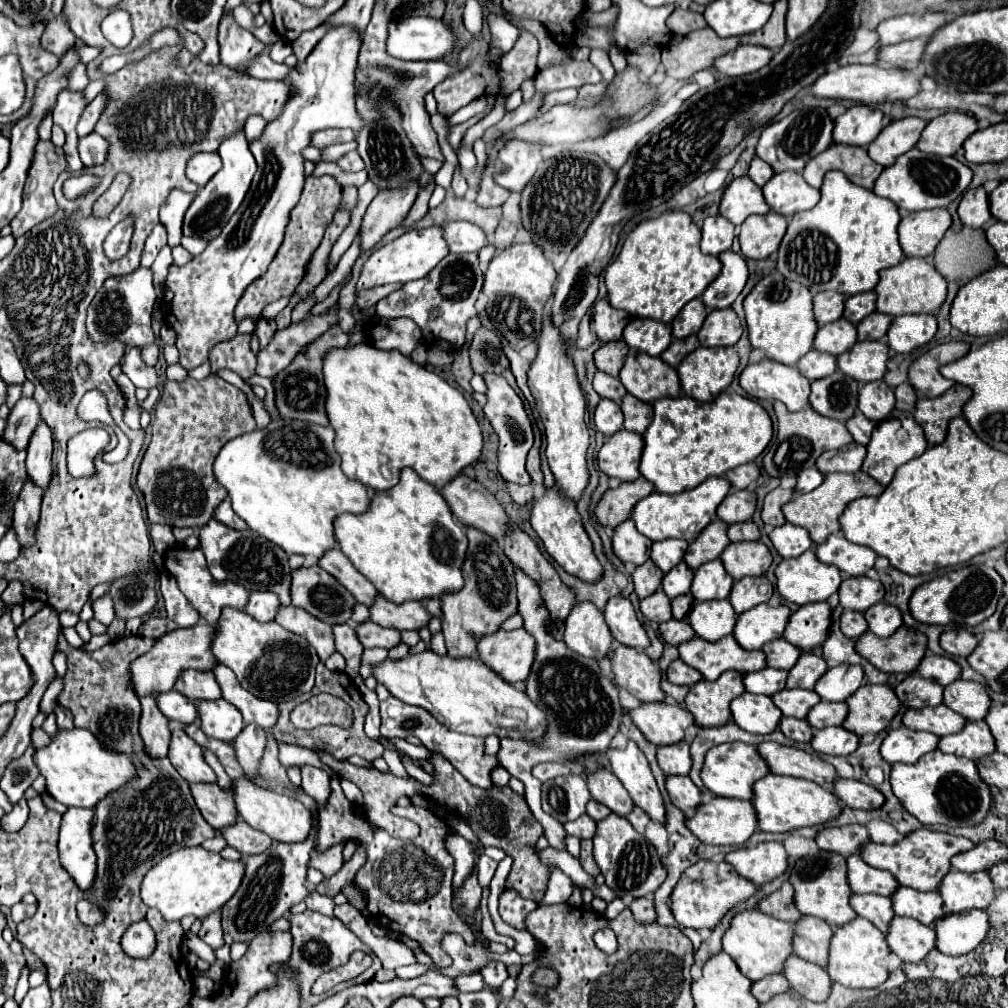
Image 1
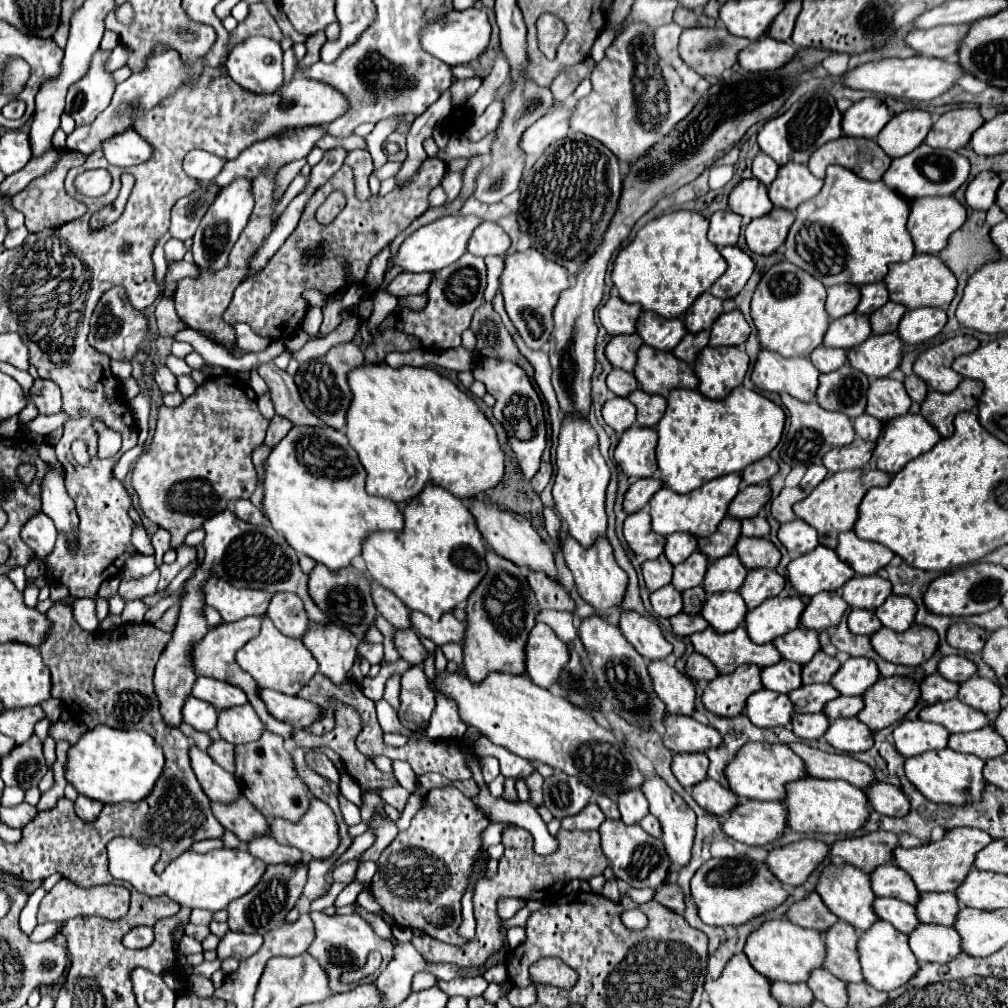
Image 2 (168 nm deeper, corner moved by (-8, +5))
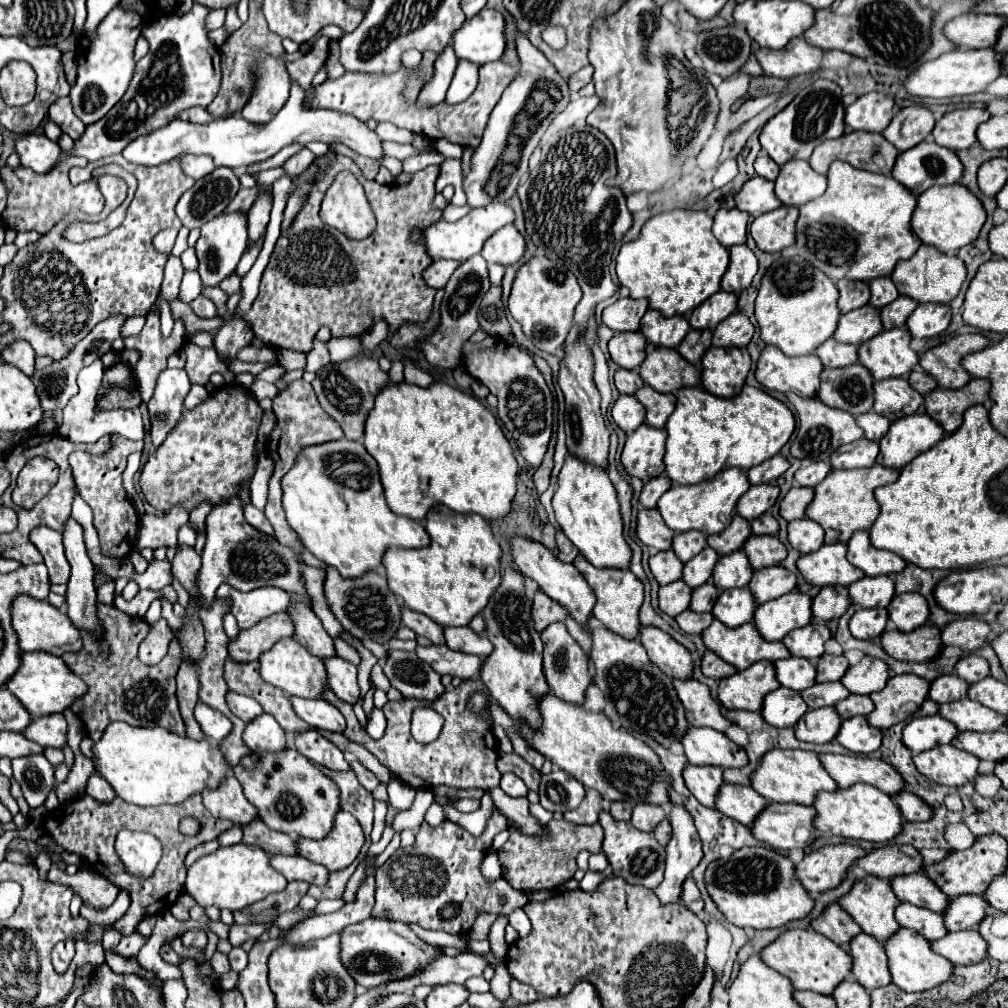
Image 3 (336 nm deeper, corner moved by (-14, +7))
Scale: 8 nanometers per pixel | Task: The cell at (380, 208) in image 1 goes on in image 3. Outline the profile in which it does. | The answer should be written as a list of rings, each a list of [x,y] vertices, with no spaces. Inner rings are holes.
[[[468,60],[458,62],[454,80],[452,80],[448,94],[446,94],[446,100],[444,100],[446,104],[458,104],[474,92],[476,84],[478,84],[478,68],[480,68],[478,64],[468,62]]]

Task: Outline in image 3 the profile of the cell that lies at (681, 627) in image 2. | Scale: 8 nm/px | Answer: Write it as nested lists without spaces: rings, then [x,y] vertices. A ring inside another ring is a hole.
[[[684,610],[682,614],[676,616],[678,626],[686,634],[702,634],[712,624],[712,620],[714,620],[712,614],[698,614],[698,612],[692,612],[692,610]]]

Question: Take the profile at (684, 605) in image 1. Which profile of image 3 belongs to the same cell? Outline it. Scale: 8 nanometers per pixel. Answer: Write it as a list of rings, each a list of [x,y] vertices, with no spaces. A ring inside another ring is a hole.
[[[706,582],[700,588],[692,590],[690,610],[694,610],[694,612],[712,612],[712,606],[714,606],[716,598],[718,598],[718,588],[712,582]]]

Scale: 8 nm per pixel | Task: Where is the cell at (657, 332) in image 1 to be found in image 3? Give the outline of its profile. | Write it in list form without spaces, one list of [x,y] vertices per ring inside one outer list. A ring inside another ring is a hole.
[[[648,310],[640,326],[640,332],[646,336],[648,342],[668,348],[676,348],[682,342],[682,338],[688,334],[688,330],[690,324],[684,316],[666,318],[658,310]]]

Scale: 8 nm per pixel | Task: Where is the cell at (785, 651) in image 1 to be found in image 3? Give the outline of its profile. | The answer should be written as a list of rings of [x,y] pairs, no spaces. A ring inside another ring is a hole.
[[[806,624],[790,632],[782,642],[790,650],[792,656],[818,660],[824,654],[824,644],[830,638],[830,630],[826,624]]]

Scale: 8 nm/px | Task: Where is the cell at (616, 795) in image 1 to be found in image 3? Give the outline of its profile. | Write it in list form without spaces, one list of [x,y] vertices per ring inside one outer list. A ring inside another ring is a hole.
[[[636,804],[634,810],[632,810],[632,824],[638,828],[638,830],[644,830],[644,832],[654,832],[656,824],[660,820],[666,818],[666,812],[656,806],[656,804]]]

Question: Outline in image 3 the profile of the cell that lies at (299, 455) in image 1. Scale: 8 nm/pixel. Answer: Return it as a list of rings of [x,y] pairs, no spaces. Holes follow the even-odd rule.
[[[332,440],[330,444],[314,444],[310,448],[302,448],[294,468],[282,478],[282,506],[286,512],[286,520],[290,528],[298,534],[302,544],[324,564],[334,566],[344,578],[362,576],[366,570],[374,570],[380,566],[382,552],[388,546],[396,548],[422,548],[428,546],[430,538],[424,526],[408,516],[398,516],[390,512],[384,490],[378,476],[378,466],[372,456],[366,452],[362,442],[354,440]]]

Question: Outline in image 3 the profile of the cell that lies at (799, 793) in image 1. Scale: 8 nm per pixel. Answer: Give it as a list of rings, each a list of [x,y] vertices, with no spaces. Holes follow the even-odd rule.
[[[854,784],[850,788],[838,788],[834,792],[818,792],[812,806],[816,810],[814,828],[822,834],[826,832],[844,838],[888,842],[900,832],[904,822],[898,806],[894,804],[894,798],[868,784]]]

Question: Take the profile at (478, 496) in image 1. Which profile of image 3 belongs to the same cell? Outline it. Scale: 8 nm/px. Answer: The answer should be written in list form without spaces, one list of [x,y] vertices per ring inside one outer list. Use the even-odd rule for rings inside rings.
[[[510,536],[508,542],[510,542],[512,558],[514,558],[518,570],[524,576],[534,578],[538,582],[538,588],[542,592],[546,592],[550,598],[554,598],[556,602],[560,602],[574,616],[574,620],[580,626],[586,626],[586,620],[588,620],[588,616],[592,612],[592,606],[594,606],[596,598],[594,598],[592,588],[584,580],[584,576],[572,564],[558,560],[554,552],[550,552],[544,544],[540,544],[536,540],[530,540],[530,538],[524,538],[524,536]]]

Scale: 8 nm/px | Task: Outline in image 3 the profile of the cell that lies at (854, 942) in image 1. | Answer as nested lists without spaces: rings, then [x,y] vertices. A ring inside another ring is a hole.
[[[900,928],[898,932],[894,932],[894,936],[890,936],[890,940],[884,940],[882,946],[888,956],[888,968],[890,968],[892,982],[904,992],[928,990],[928,988],[940,986],[942,982],[946,982],[952,976],[952,964],[946,958],[934,954],[930,950],[928,940],[914,930]]]

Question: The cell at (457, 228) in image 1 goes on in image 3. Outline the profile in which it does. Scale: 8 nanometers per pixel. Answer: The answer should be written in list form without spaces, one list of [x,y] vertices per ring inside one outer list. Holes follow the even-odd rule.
[[[508,224],[506,228],[500,228],[498,232],[494,232],[494,236],[490,236],[484,242],[484,248],[480,254],[490,264],[508,266],[508,264],[518,262],[522,258],[524,250],[526,250],[526,244],[524,244],[522,234],[512,224]]]

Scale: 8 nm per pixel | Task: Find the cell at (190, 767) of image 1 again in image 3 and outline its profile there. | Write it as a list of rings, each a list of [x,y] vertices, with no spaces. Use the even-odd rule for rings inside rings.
[[[234,774],[222,780],[222,788],[210,788],[210,792],[202,792],[204,806],[216,816],[232,820],[234,824],[248,824],[252,818],[258,816],[254,804],[250,804],[242,792],[240,782]]]

